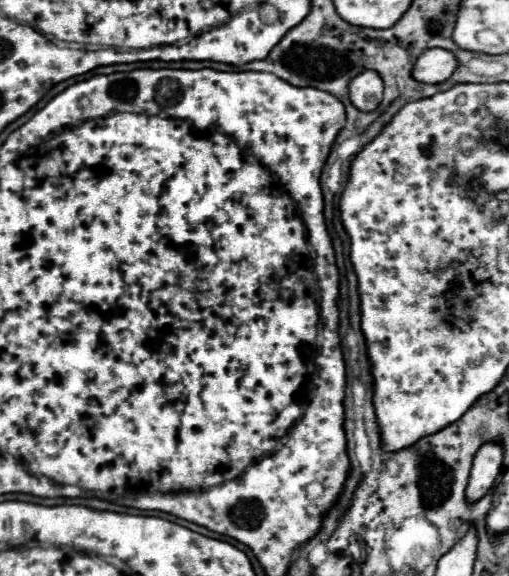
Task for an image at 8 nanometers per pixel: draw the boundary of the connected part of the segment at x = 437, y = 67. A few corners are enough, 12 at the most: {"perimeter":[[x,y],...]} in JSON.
{"perimeter":[[431,48],[413,68],[415,80],[441,84],[459,62],[453,52]]}

